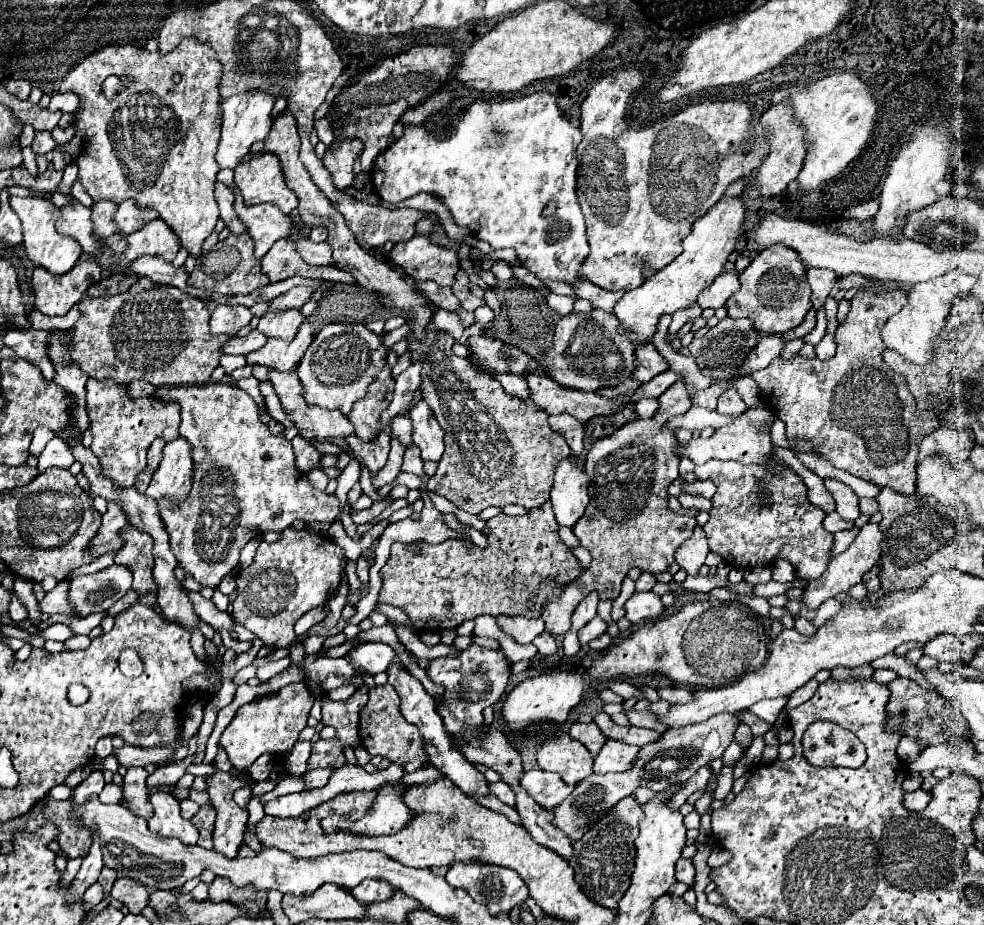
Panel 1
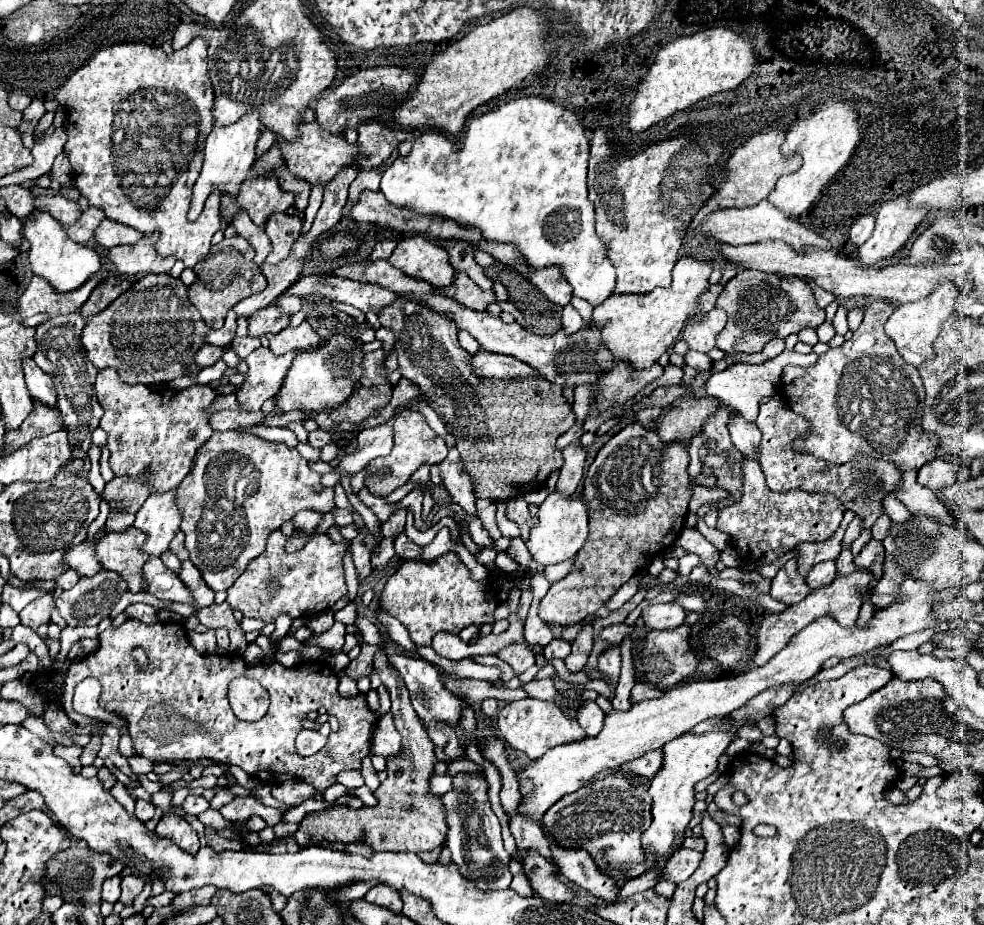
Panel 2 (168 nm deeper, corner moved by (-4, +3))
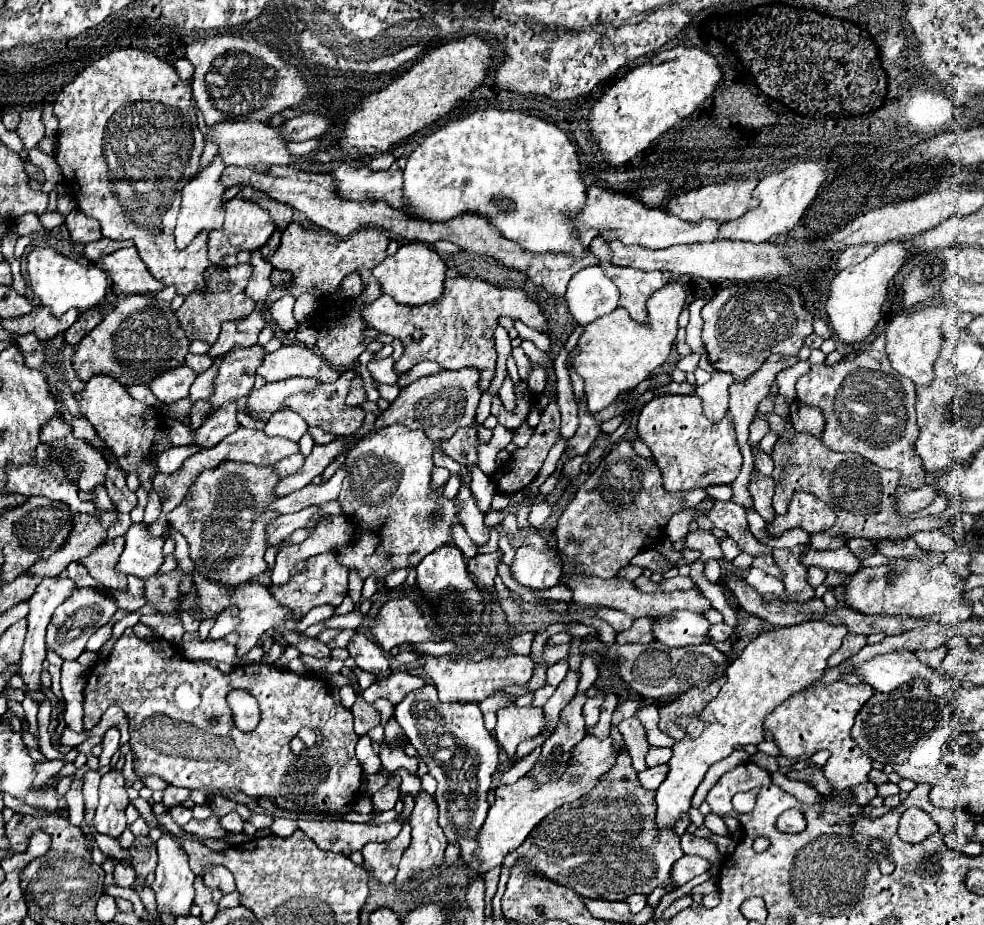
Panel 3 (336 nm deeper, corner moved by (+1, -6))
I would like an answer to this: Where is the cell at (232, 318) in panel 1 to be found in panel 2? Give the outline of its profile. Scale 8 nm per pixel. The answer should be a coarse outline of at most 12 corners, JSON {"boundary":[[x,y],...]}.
{"boundary":[[230,312],[220,330],[208,330],[204,342],[226,346],[234,338],[236,316]]}

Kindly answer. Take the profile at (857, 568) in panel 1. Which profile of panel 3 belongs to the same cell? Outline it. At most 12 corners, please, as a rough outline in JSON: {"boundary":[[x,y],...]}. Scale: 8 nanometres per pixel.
{"boundary":[[845,625],[759,633],[727,667],[697,739],[673,745],[657,827],[707,769],[763,741],[763,719],[821,677]]}

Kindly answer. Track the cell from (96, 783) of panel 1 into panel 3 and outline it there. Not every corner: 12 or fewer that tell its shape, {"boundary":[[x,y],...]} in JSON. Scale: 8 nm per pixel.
{"boundary":[[121,771],[99,785],[95,829],[121,835],[129,797]]}

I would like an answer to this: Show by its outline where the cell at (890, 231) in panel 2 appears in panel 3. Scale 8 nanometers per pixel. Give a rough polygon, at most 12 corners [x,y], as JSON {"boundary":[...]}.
{"boundary":[[905,241],[875,245],[837,273],[827,315],[839,341],[879,321],[887,285],[907,261]]}

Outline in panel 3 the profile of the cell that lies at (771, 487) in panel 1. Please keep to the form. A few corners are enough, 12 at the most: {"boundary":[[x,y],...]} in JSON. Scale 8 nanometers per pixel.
{"boundary":[[797,491],[787,513],[765,529],[779,537],[795,527],[807,533],[831,529],[837,515],[825,501]]}

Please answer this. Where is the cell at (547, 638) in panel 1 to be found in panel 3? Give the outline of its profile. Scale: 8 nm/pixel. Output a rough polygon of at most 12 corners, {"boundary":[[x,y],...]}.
{"boundary":[[567,661],[547,667],[547,685],[557,687],[565,679]]}

